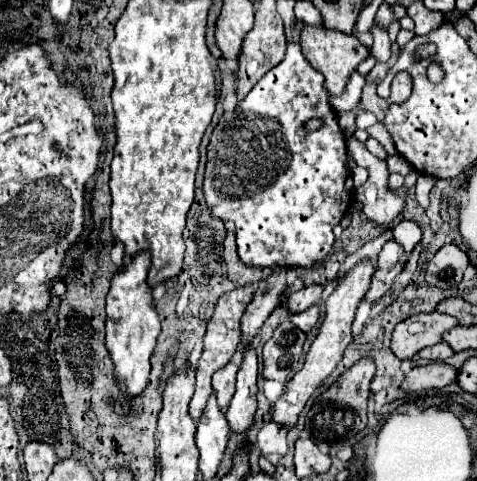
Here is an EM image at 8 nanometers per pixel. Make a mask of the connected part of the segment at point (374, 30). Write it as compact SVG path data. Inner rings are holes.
M373 22L373 26L371 26L369 32L373 34L371 52L373 52L375 60L377 60L377 62L389 60L389 56L391 56L391 40L389 40L389 36L387 36L387 30L385 30L383 26L379 26L377 22Z

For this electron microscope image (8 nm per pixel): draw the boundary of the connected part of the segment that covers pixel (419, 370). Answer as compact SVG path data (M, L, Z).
M431 362L431 364L425 364L425 366L417 366L413 368L401 388L405 392L419 392L419 390L439 390L439 388L445 388L449 384L453 384L457 380L457 374L459 370L453 368L451 364L445 364L445 362Z

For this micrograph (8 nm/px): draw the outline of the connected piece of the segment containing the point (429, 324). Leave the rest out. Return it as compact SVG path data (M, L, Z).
M441 312L415 314L395 326L391 338L391 350L397 358L409 360L419 350L441 342L443 332L447 332L457 324L459 324L457 318Z

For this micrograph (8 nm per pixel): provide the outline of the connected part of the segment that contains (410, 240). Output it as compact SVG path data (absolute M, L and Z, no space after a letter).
M401 220L397 226L393 226L393 238L405 248L405 252L411 252L421 240L421 228L417 222Z

